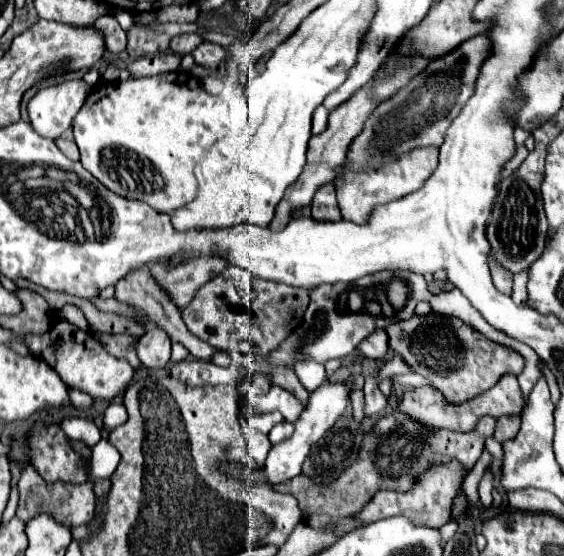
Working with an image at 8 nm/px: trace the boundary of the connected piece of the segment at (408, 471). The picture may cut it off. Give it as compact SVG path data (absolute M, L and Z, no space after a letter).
M394 406L388 414L384 414L374 428L364 436L364 442L360 446L358 458L326 488L322 484L312 482L308 476L296 476L284 484L268 484L278 492L292 494L300 510L304 514L304 522L310 528L326 528L328 524L348 516L356 514L364 508L364 504L378 492L378 490L396 490L396 492L408 492L416 480L436 464L448 464L452 458L460 462L464 472L468 472L476 460L480 458L484 450L486 436L494 434L496 420L492 416L482 416L472 432L452 432L446 428L424 428L424 424L416 424L406 412L400 412L398 406Z

